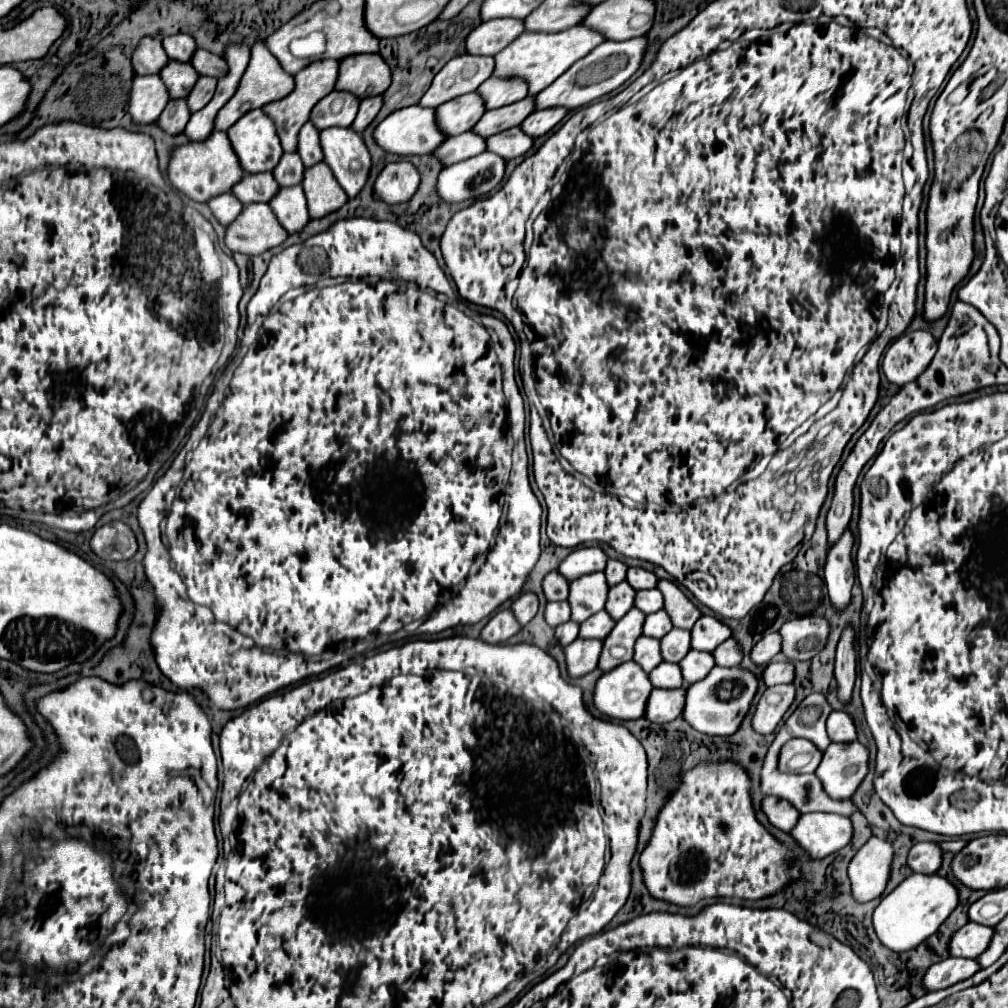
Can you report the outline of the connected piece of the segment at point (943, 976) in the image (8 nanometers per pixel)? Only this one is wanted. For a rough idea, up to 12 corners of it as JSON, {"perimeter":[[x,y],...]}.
{"perimeter":[[948,957],[924,975],[928,991],[950,987],[978,973],[976,959]]}

